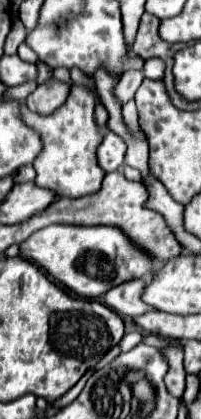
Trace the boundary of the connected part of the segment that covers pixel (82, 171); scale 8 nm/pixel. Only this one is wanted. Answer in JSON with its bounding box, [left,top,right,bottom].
[19,85,105,197]

